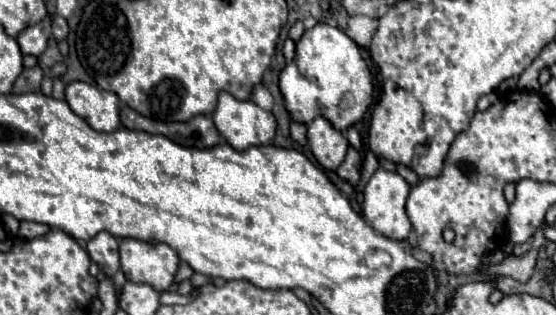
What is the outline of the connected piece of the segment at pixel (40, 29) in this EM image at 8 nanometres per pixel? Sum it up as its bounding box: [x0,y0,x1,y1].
[17,20,50,57]

